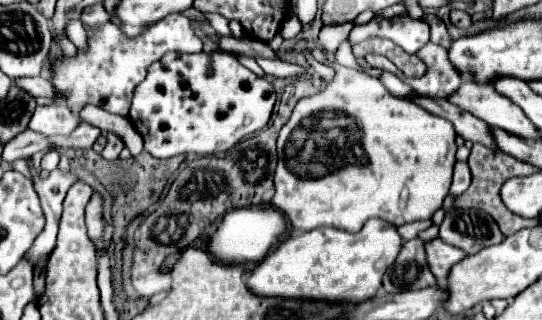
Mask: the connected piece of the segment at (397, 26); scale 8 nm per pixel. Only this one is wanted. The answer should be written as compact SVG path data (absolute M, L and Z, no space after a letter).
M393 16L393 18L373 18L367 24L355 26L351 30L351 44L369 38L384 38L393 40L405 52L415 54L429 42L429 26L423 20L415 20L411 16Z

